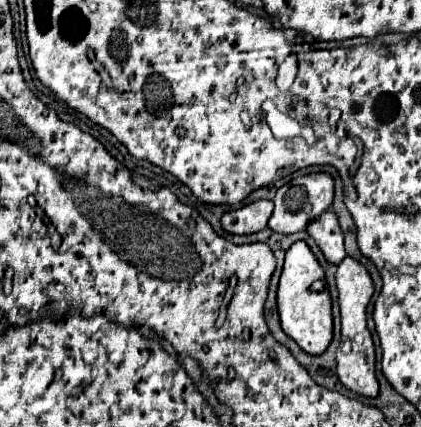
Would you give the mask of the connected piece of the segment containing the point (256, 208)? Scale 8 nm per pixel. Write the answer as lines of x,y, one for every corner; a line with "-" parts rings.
263,199
263,201
255,201
245,207
239,207
239,209
227,211
221,217
221,223
223,223
225,231
229,231
233,235
251,235
251,233
267,229
271,211
273,211
273,201

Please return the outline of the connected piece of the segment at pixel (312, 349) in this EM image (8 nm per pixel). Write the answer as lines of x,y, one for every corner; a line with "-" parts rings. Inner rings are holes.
305,241
293,243
287,249
285,265
283,265
281,281
279,281
279,291
277,291
277,307
279,307
279,315
281,315
281,327
309,355
321,355
329,347
331,337
333,337
331,295
327,289
325,291
311,289
311,285
323,277
325,277
325,271

